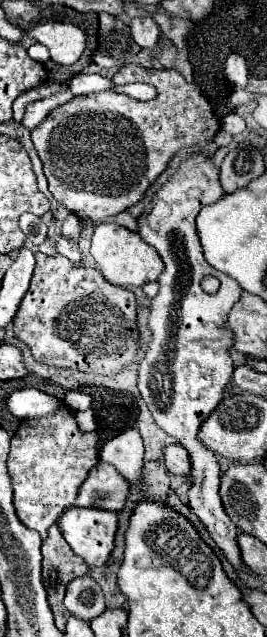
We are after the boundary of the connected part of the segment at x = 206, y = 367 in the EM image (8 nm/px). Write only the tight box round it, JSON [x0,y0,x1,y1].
[137,153,243,569]

